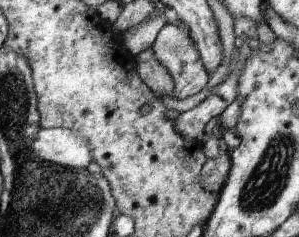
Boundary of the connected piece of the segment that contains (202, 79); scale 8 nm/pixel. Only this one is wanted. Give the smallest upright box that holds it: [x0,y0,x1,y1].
[151,21,210,100]

